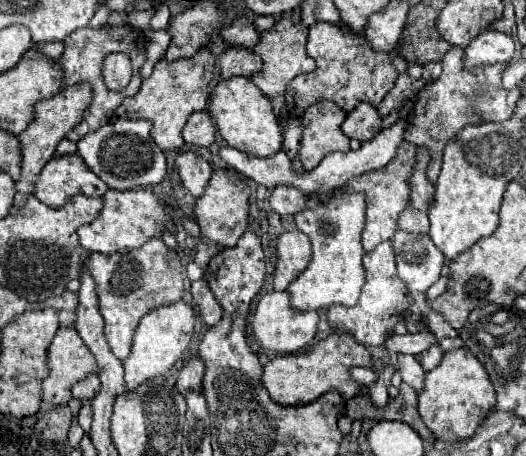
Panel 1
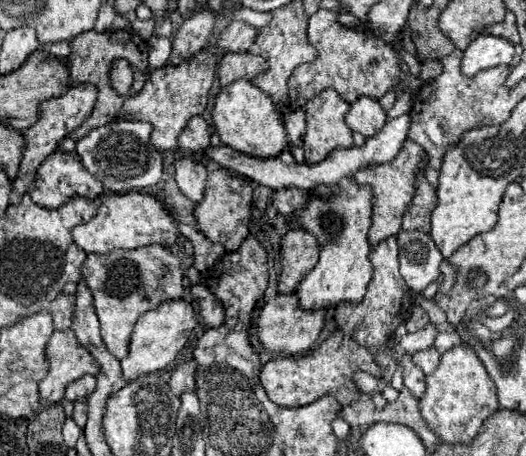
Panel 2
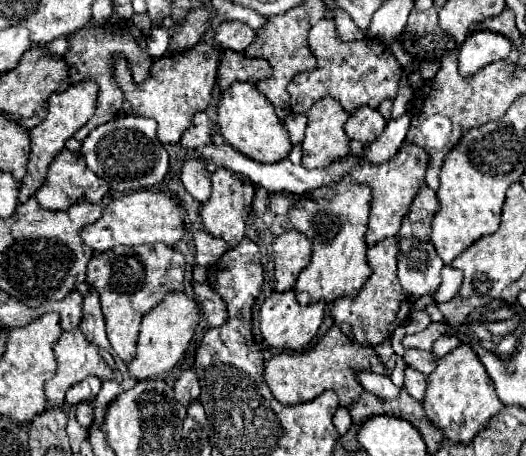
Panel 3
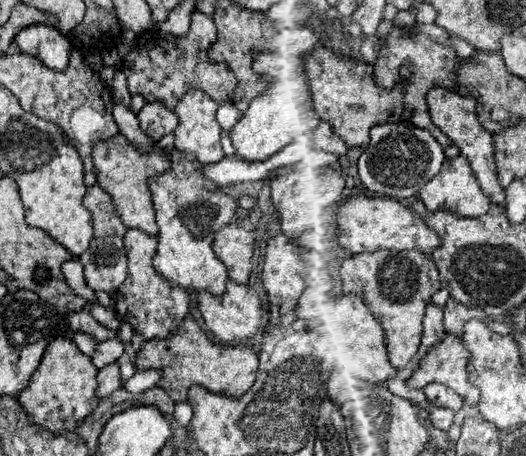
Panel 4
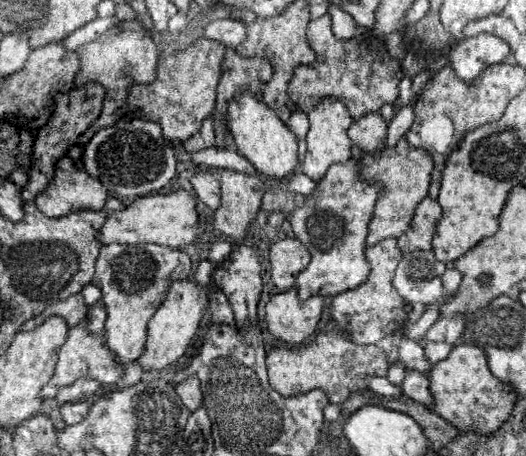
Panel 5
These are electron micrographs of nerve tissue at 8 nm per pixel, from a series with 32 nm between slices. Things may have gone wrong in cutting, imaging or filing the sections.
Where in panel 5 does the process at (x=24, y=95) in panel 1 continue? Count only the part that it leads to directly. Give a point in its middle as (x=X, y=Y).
(x=27, y=98)

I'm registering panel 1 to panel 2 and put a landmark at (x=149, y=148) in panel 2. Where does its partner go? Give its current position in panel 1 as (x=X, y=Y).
(x=153, y=146)

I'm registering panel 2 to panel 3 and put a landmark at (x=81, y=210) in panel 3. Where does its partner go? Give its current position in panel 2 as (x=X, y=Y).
(x=75, y=210)

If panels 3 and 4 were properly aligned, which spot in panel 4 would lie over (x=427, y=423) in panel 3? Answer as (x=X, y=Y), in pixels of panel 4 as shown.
(x=97, y=416)

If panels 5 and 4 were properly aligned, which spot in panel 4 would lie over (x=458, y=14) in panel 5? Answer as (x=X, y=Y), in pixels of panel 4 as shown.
(x=66, y=5)

